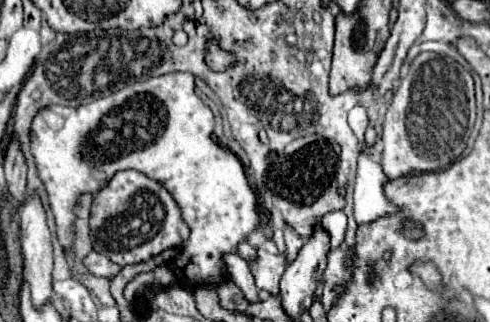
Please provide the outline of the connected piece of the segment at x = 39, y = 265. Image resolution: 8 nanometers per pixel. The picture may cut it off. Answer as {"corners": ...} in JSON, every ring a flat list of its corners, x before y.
{"corners":[[31,194,21,204,19,214,19,226,21,226,21,248,25,256,25,280,31,286,31,298,35,306,41,306,51,296,51,272,53,272,53,246,51,246,51,230,47,226,47,214,45,206,39,198,39,194]]}

